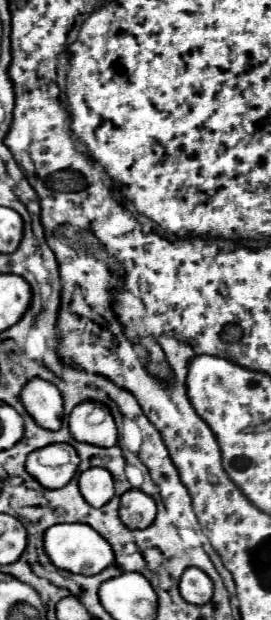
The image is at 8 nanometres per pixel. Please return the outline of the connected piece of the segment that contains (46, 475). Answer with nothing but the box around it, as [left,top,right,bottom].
[25,445,79,489]

